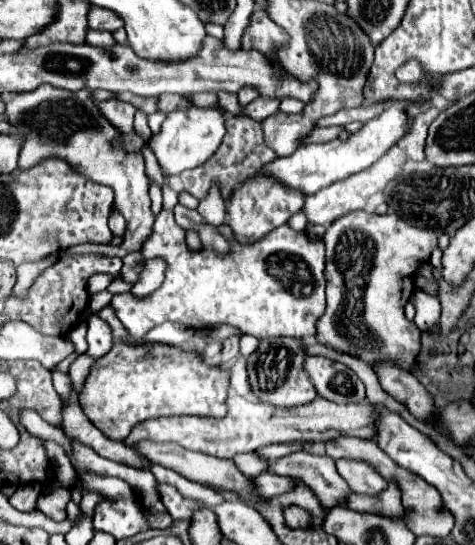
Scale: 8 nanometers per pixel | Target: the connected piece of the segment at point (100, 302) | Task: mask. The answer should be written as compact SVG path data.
M107 290L91 295L88 303L88 309L90 309L92 313L98 313L102 308L110 303L112 297L113 295Z

